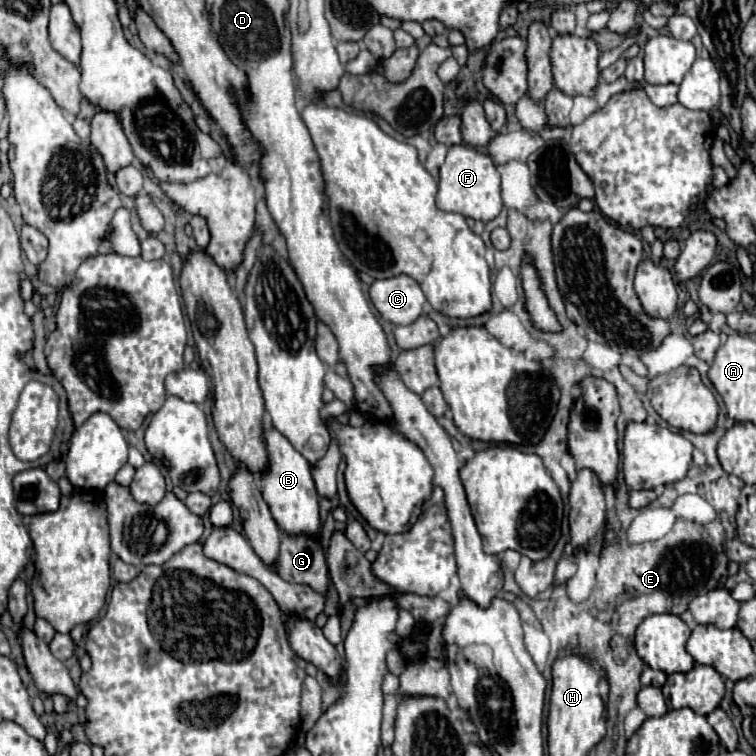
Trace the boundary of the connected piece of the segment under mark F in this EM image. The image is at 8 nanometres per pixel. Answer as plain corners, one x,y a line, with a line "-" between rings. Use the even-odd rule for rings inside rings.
465,144
451,146
441,166
437,206
445,212
455,212
465,218
473,218
481,222
493,220
503,208
501,176
497,174
497,166
493,164
493,160
475,148
473,150
467,148

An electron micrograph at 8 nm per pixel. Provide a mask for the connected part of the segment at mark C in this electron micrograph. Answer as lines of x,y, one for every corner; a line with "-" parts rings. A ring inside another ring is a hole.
409,276
375,280
369,290
371,302
383,320
393,324
411,324
423,314
425,294

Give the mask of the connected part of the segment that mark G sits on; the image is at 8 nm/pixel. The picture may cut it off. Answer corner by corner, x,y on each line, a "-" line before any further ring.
283,534
279,546
277,574
287,582
309,584
317,592
327,592
327,564
319,538
307,534

